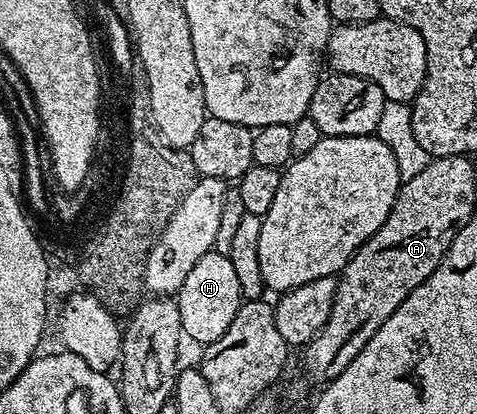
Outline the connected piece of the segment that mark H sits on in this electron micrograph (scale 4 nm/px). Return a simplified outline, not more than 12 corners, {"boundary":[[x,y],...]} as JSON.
{"boundary":[[202,254],[174,299],[180,330],[222,338],[242,303],[230,258]]}

